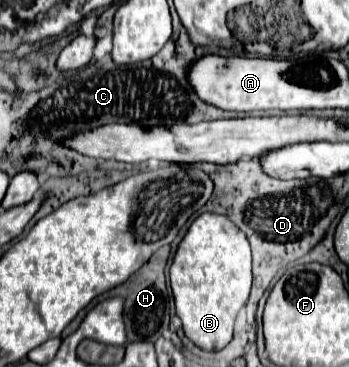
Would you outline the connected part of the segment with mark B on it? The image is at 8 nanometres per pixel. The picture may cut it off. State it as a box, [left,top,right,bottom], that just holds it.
[170,213,252,351]

